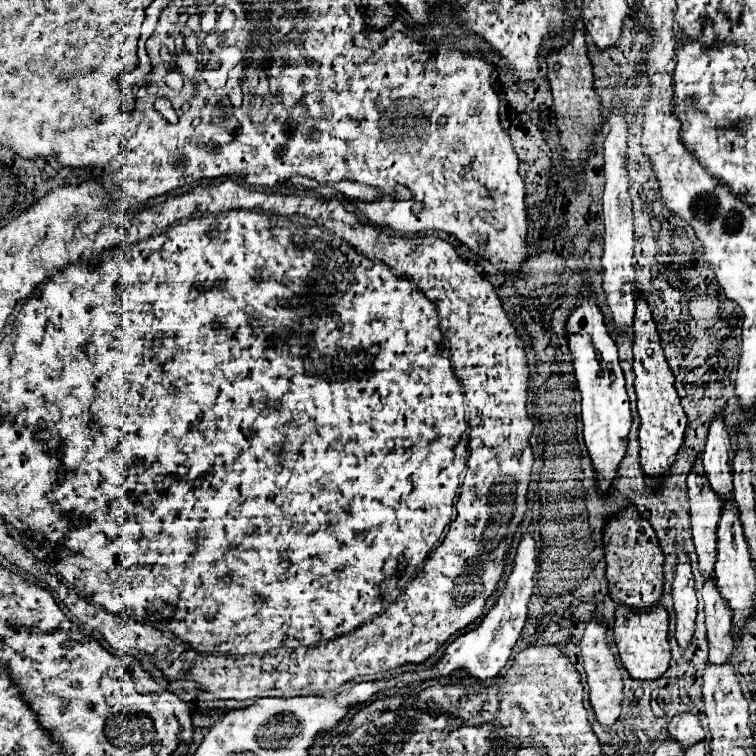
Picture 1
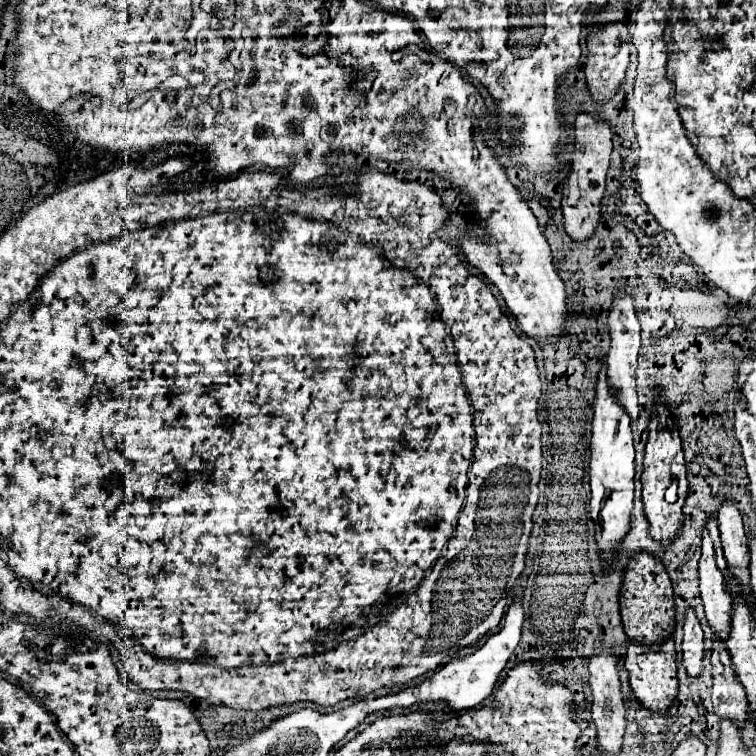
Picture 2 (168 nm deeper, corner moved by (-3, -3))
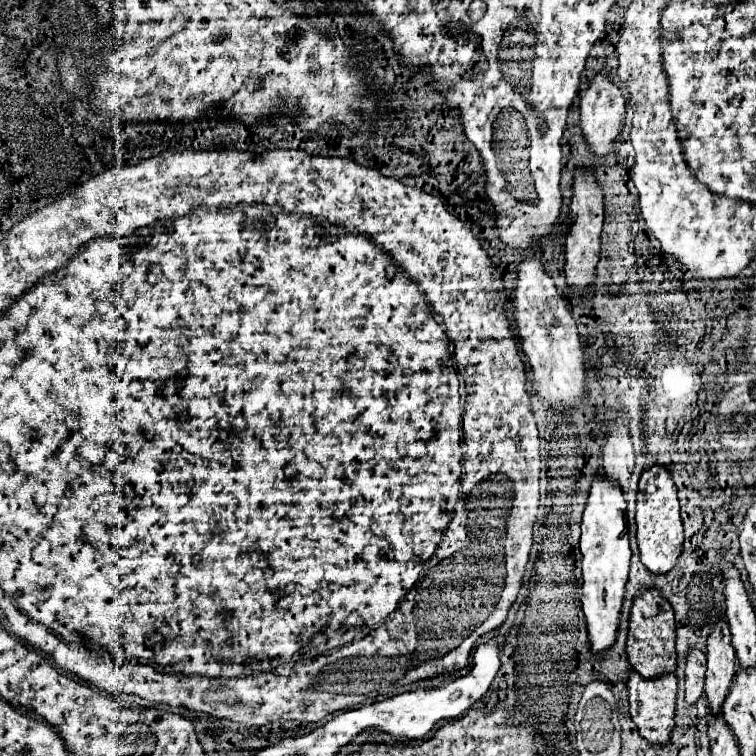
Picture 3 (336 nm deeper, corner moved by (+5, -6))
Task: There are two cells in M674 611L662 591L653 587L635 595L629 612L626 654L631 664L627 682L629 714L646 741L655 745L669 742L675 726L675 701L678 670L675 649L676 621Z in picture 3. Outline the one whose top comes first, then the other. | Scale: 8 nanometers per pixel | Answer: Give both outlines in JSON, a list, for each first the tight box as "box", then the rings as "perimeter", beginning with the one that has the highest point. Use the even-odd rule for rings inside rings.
[{"box":[625,587,679,678],"perimeter":[[[647,587],[646,589],[641,589],[639,595],[635,595],[629,612],[625,651],[629,664],[631,664],[631,669],[636,670],[640,676],[644,678],[656,678],[656,676],[661,676],[661,674],[677,672],[679,667],[676,664],[676,621],[674,618],[673,608],[668,599],[662,594],[662,591],[653,587]]]},{"box":[625,669,678,745],"perimeter":[[[631,669],[628,672],[625,685],[628,688],[629,714],[639,734],[652,744],[662,745],[669,742],[672,729],[674,729],[677,676],[678,674],[669,672],[656,678],[644,678],[636,670]]]}]

